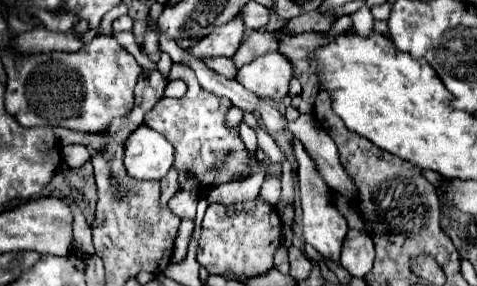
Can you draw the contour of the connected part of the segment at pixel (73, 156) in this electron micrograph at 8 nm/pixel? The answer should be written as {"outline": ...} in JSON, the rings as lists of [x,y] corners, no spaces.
{"outline":[[[66,145],[62,151],[64,151],[64,153],[62,153],[62,155],[64,155],[64,161],[66,161],[70,167],[80,167],[80,165],[84,165],[84,163],[90,159],[88,149],[82,147],[82,145]]]}

